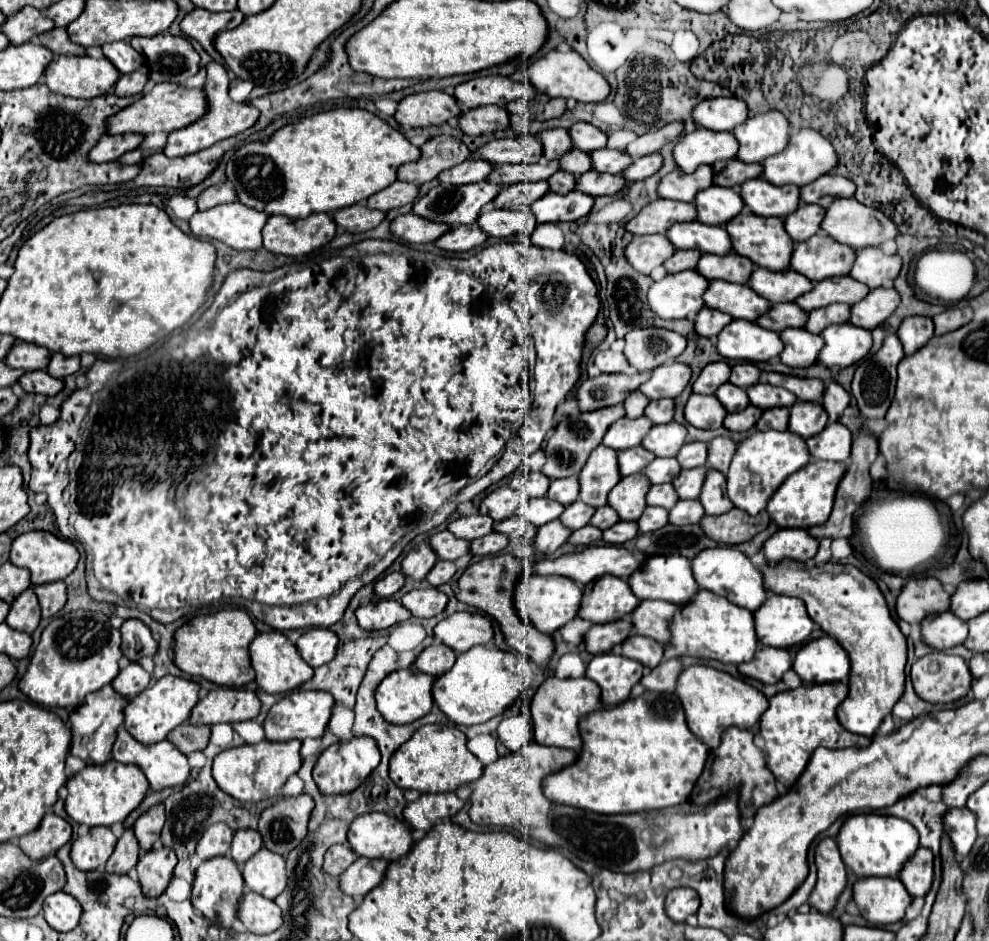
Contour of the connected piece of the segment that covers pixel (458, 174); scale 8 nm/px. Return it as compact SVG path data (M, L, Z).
M466 160L446 172L442 172L438 176L440 182L444 184L474 184L474 182L482 182L488 178L488 174L492 172L492 164L486 160Z

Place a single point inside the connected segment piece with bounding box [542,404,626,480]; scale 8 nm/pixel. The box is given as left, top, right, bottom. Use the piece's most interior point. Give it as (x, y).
(572, 441)

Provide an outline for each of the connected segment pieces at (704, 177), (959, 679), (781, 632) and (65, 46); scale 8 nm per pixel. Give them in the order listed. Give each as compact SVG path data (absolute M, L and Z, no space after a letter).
M700 166L696 172L686 174L680 170L674 170L666 174L658 186L658 194L662 198L670 200L682 200L682 202L692 202L700 190L706 190L710 184L714 184L714 172L712 166Z
M932 652L912 664L916 694L930 704L950 704L970 692L972 674L960 656Z
M770 594L768 602L754 612L754 618L756 638L760 638L760 644L772 648L790 648L802 644L814 626L802 600L780 594Z
M54 28L50 32L44 32L36 38L42 46L50 48L54 54L66 54L66 56L84 56L86 48L74 44L68 38L68 32L64 28Z

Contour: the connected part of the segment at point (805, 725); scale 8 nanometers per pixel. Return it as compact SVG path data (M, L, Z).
M842 682L832 684L802 684L796 690L778 692L770 698L768 710L760 720L760 734L766 740L766 762L778 782L790 788L798 776L804 772L812 752L818 746L824 748L866 748L872 738L864 738L860 734L852 734L840 726L836 718L836 708L846 698L848 686Z

